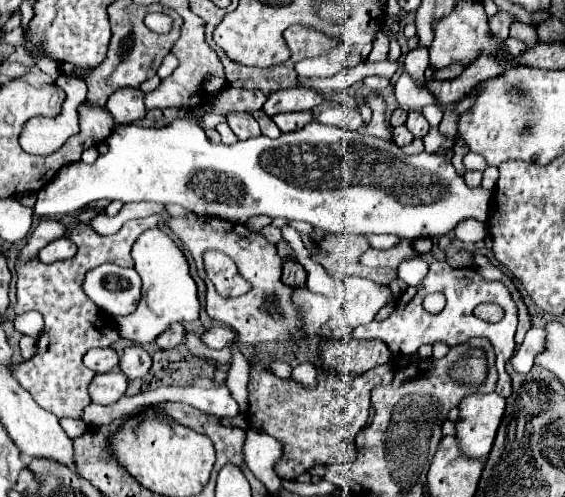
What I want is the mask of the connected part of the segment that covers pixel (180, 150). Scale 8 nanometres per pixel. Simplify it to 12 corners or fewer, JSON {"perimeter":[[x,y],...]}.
{"perimeter":[[311,121],[215,145],[117,125],[35,215],[175,203],[335,235],[443,237],[493,189]]}

